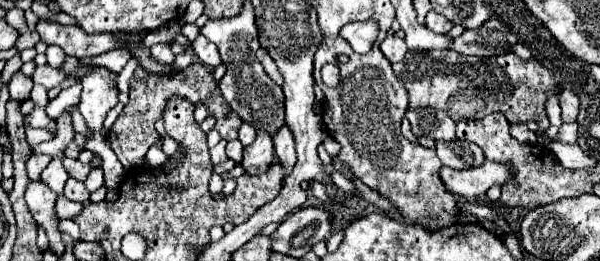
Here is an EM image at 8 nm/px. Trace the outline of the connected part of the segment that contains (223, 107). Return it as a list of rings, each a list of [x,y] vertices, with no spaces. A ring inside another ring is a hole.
[[[191,63],[189,67],[185,67],[173,75],[149,75],[147,79],[141,79],[141,81],[131,79],[129,103],[125,105],[125,109],[121,111],[121,115],[117,117],[117,121],[113,123],[111,133],[109,133],[111,149],[115,151],[117,159],[125,167],[125,171],[141,167],[149,147],[153,143],[157,143],[159,139],[163,139],[155,129],[155,121],[161,119],[161,115],[165,111],[165,103],[169,103],[169,99],[173,95],[189,99],[195,107],[203,105],[207,109],[207,113],[215,117],[215,129],[221,133],[221,137],[225,141],[237,139],[237,131],[243,125],[243,121],[239,119],[237,113],[231,111],[231,107],[225,103],[225,99],[221,99],[219,83],[215,81],[213,73],[203,63]]]

